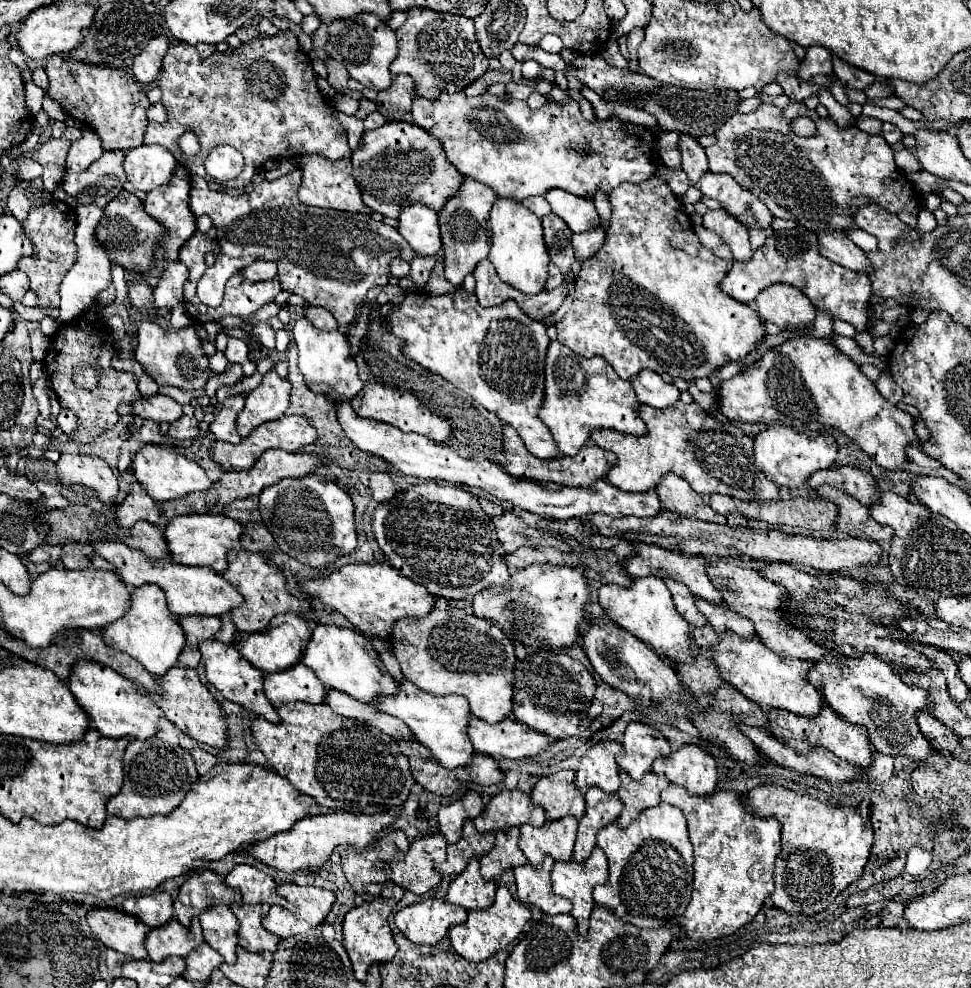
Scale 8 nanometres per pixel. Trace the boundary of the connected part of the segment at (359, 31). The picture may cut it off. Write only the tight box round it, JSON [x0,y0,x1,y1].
[325,14,397,90]

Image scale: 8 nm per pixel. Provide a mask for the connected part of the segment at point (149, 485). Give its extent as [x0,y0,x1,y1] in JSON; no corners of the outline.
[133,444,213,502]

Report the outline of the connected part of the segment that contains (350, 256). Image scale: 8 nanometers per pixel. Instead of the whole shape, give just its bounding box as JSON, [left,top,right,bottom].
[189,168,415,324]

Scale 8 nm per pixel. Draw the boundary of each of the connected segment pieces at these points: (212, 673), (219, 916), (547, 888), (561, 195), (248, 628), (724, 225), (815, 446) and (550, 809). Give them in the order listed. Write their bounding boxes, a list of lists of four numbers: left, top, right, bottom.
[[201,640,279,722],[199,906,239,964],[513,858,571,914],[545,188,599,232],[223,550,311,632],[703,210,753,262],[755,426,837,490],[531,770,585,820]]

